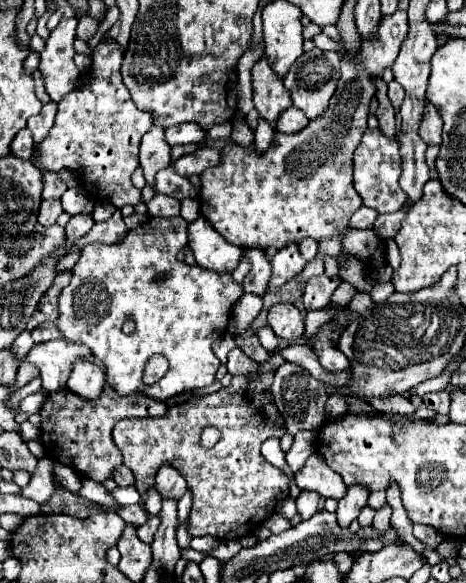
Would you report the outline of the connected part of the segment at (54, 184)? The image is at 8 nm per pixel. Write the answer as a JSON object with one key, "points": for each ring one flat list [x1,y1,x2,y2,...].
{"points":[[38,167,43,175,43,192,41,196,47,200,47,198,61,198,61,194,67,190,65,182,59,178,57,172,49,172,43,168]]}

